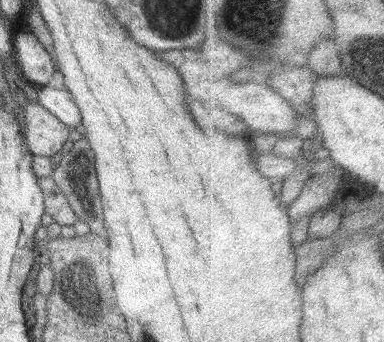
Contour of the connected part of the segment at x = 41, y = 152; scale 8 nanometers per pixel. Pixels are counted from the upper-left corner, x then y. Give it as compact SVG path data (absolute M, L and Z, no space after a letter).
M37 100L23 106L23 120L27 147L39 156L51 157L60 152L72 131L70 126L55 118Z

